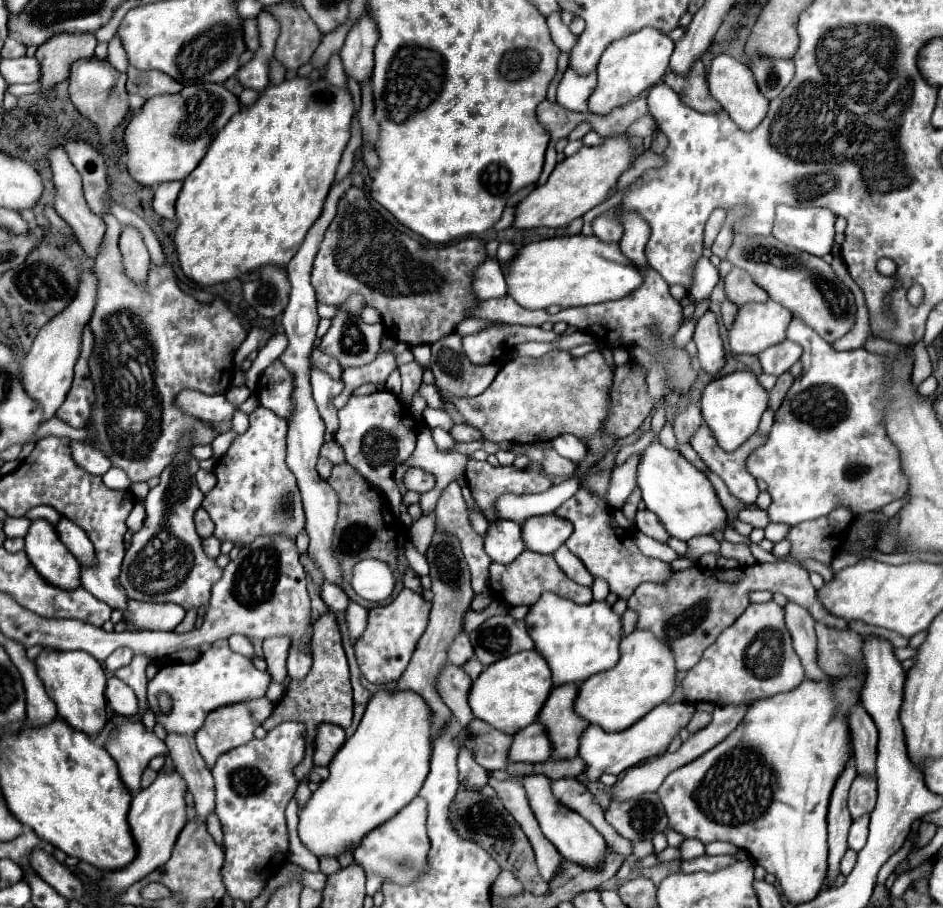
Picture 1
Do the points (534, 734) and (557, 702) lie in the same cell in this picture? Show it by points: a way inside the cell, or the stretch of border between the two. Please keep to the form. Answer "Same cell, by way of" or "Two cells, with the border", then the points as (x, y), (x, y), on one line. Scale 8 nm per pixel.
Two cells, with the border (537, 721), (543, 723), (543, 726), (546, 728), (546, 731), (550, 736), (553, 747), (553, 753), (551, 758)

